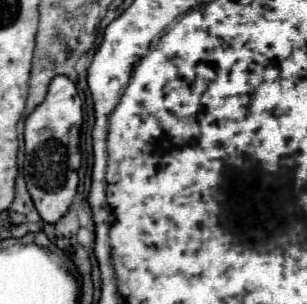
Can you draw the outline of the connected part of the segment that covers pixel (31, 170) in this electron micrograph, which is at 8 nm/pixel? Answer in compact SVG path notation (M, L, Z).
M58 75L52 79L48 87L46 99L30 113L26 119L24 145L26 145L26 161L24 161L24 179L28 185L28 193L34 201L36 211L40 213L44 223L56 223L72 205L78 187L78 167L80 167L80 149L70 147L68 133L70 127L82 121L82 101L74 83Z

